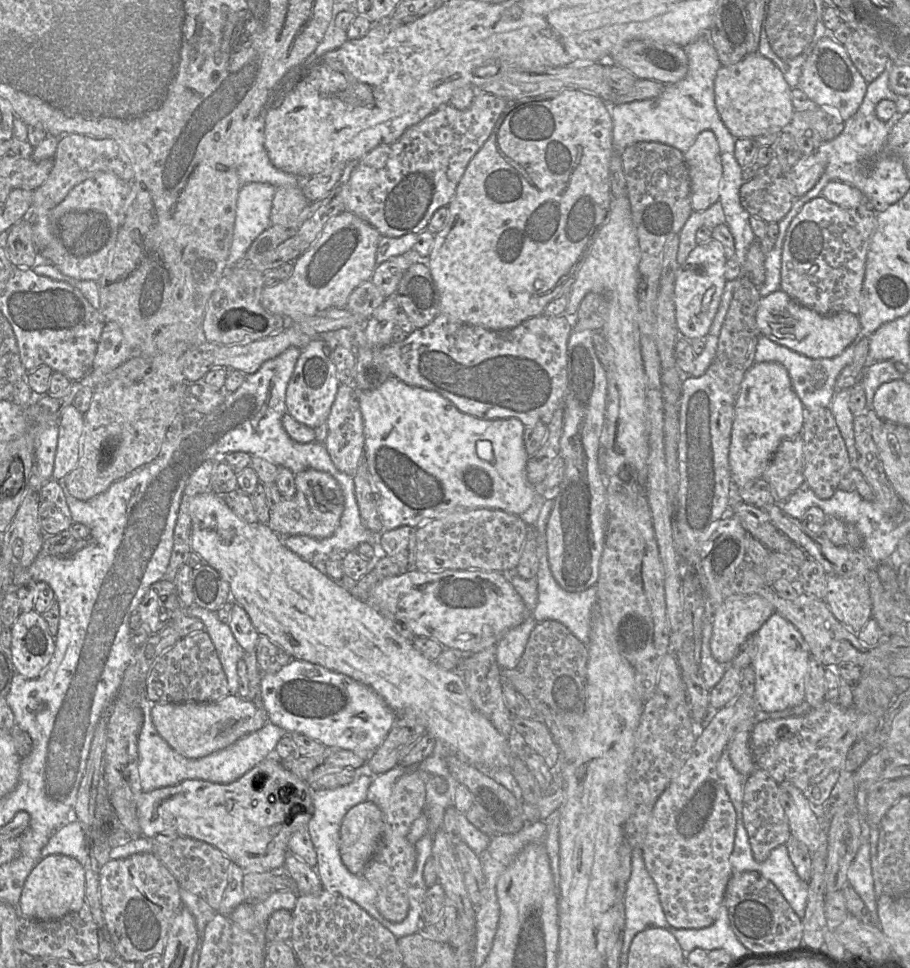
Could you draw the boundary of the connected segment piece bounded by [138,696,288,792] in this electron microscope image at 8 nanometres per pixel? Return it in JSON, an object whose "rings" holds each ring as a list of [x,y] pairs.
{"rings":[[[147,696],[141,698],[140,708],[144,722],[138,737],[138,770],[143,792],[174,786],[187,779],[200,779],[221,784],[232,783],[261,761],[274,755],[278,741],[288,734],[283,728],[267,722],[261,729],[240,738],[224,749],[201,758],[186,758],[173,750],[157,732],[151,717],[151,709],[154,705],[155,703]]]}

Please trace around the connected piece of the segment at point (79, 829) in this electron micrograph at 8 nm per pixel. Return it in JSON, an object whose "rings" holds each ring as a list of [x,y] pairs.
{"rings":[[[74,820],[59,828],[41,850],[42,858],[51,854],[70,856],[84,866],[89,855],[85,827]]]}

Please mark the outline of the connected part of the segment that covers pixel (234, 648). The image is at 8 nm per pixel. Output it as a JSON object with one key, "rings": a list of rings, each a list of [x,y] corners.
{"rings":[[[193,604],[185,608],[186,614],[199,618],[213,642],[223,671],[227,677],[229,694],[238,693],[237,663],[245,651],[233,636],[228,624],[221,622],[216,612]]]}

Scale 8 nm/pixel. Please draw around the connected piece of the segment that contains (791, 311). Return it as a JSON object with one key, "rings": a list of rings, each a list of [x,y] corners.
{"rings":[[[781,289],[760,299],[756,321],[763,336],[813,359],[834,358],[840,355],[860,331],[857,315],[850,312],[821,315],[800,305]]]}

